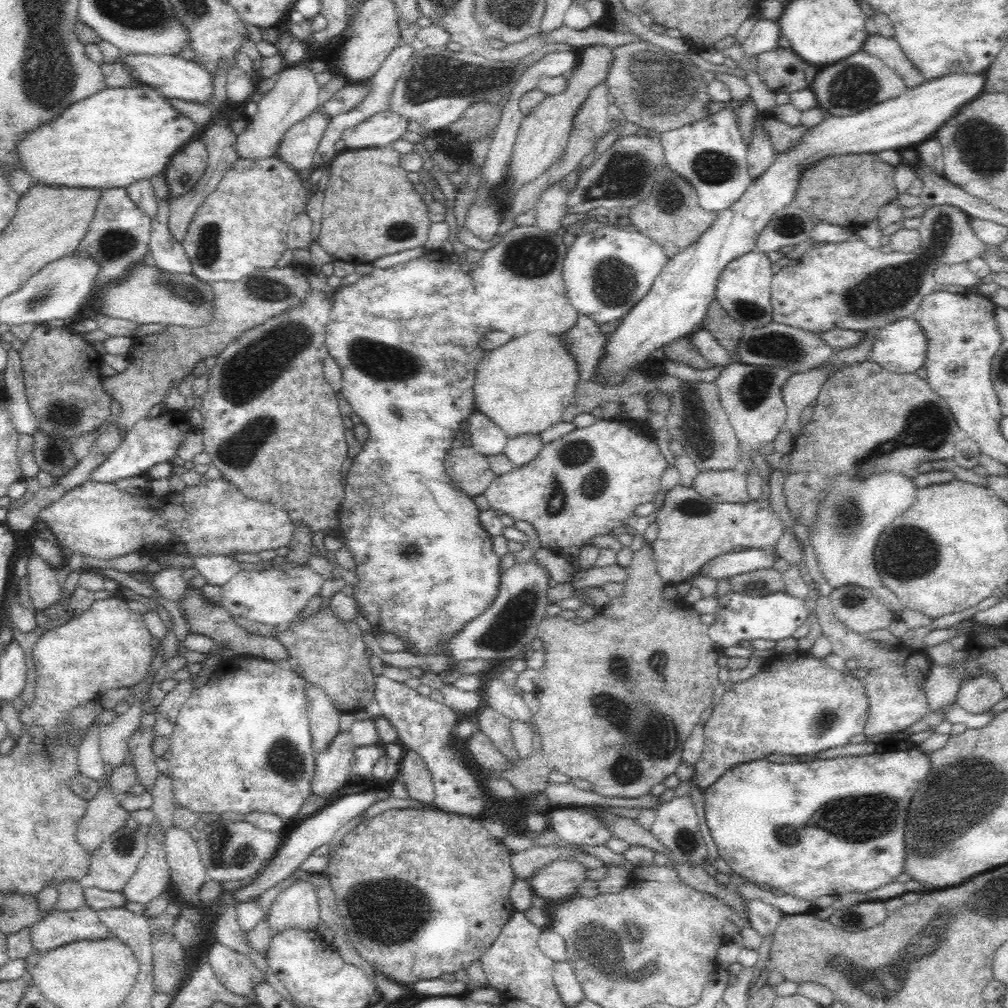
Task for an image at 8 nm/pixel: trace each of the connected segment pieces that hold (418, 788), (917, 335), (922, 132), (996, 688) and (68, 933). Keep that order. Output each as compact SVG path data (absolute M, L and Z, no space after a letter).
M408 750L399 760L397 776L410 799L432 806L434 800L433 780L424 760L415 750Z
M913 317L877 330L869 360L896 374L915 372L925 365L927 338Z
M984 73L978 75L952 74L932 81L924 81L923 84L914 88L906 89L904 94L898 98L879 102L877 105L868 107L862 112L848 116L834 116L824 119L820 124L804 131L802 140L788 152L775 154L774 162L757 179L750 182L745 193L732 206L718 211L716 220L705 230L700 238L696 239L690 246L669 257L667 265L655 278L655 282L644 298L641 298L621 319L616 330L606 338L602 362L596 364L600 377L609 377L618 373L627 373L637 367L642 360L649 359L650 354L658 348L664 348L673 340L689 336L699 328L700 323L708 310L708 304L715 298L718 276L732 260L736 260L742 254L748 254L756 249L758 236L768 221L778 210L791 204L798 182L800 172L806 170L810 164L822 160L822 158L834 155L877 153L885 150L898 152L900 149L909 147L916 148L922 142L929 140L935 132L949 118L952 118L965 104L974 100L984 90L986 76Z
M987 674L960 683L956 702L970 714L982 714L1005 697L1002 687Z
M84 903L76 910L58 910L46 916L29 930L32 948L40 955L69 942L108 938L110 929L98 918L97 911Z

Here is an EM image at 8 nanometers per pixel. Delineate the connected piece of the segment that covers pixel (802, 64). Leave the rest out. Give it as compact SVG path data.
M776 48L754 58L753 67L768 89L778 92L805 90L807 62L791 49Z

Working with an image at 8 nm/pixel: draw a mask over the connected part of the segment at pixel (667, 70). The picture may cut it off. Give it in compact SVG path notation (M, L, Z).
M644 41L620 46L614 50L614 53L610 60L611 68L605 84L609 87L609 92L613 94L615 104L624 114L624 118L641 126L641 131L654 130L662 133L676 130L680 126L692 124L710 116L708 104L713 100L708 93L709 85L704 82L703 70L693 64L688 54L684 53L681 56L677 53L669 53L664 49L654 48Z

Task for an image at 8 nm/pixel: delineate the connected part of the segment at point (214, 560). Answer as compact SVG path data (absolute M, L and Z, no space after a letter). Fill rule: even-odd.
M226 556L191 557L199 574L204 576L208 584L222 586L226 584L237 572L242 571L237 561Z

